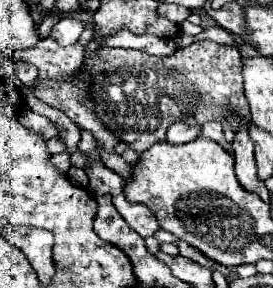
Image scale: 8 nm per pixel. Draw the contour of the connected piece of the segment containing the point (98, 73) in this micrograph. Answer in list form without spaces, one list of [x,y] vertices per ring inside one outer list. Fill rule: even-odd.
[[[197,41],[177,49],[175,55],[161,57],[139,49],[105,47],[87,63],[87,71],[91,73],[89,95],[101,123],[111,129],[121,143],[141,153],[157,141],[163,141],[169,125],[175,121],[227,121],[231,131],[251,125],[241,65],[243,61],[237,47],[215,41]]]

